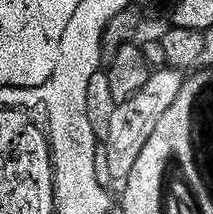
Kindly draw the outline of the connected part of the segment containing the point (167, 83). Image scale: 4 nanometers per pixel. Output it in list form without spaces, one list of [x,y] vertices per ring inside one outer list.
[[[174,69],[156,70],[145,89],[137,97],[118,104],[113,113],[113,121],[109,121],[109,137],[105,140],[105,175],[112,179],[116,185],[129,181],[129,173],[133,173],[133,165],[137,165],[137,157],[145,145],[149,145],[149,137],[161,125],[161,117],[180,98],[183,83],[180,72]]]

